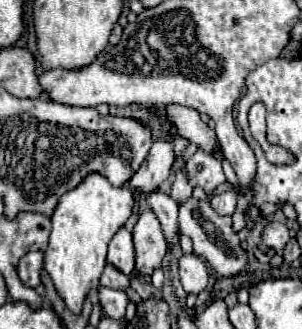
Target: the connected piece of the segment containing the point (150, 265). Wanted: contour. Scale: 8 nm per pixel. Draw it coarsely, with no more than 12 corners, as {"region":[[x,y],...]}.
{"region":[[141,213],[133,243],[135,271],[163,265],[167,243],[155,213]]}

